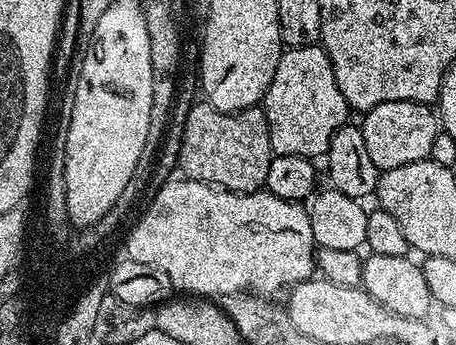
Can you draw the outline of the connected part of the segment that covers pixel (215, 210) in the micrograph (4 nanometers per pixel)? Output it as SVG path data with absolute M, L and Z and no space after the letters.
M177 177L171 183L166 183L154 195L154 200L150 203L150 208L142 215L142 220L130 231L130 236L126 239L125 258L152 265L164 273L168 273L168 281L171 288L178 293L189 293L194 297L217 297L228 293L240 293L245 291L263 297L274 297L277 291L285 292L287 289L295 287L297 283L302 283L305 279L311 278L316 271L316 244L312 237L312 221L309 210L302 203L284 201L276 197L268 190L247 191L239 193L236 191L225 191L223 187L211 187L209 183L201 183L195 179Z

